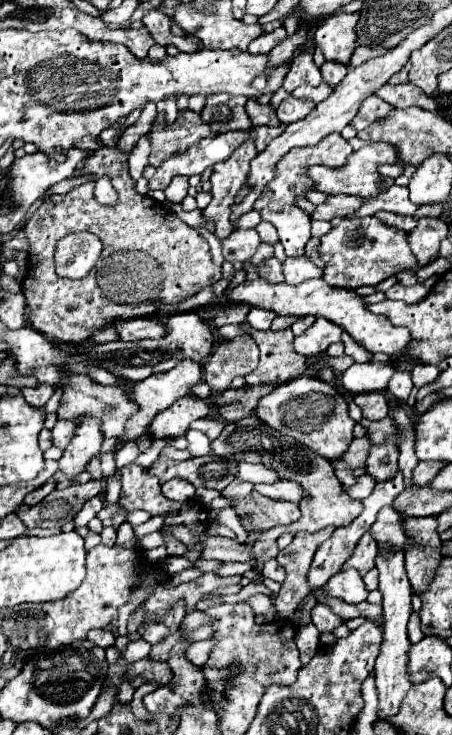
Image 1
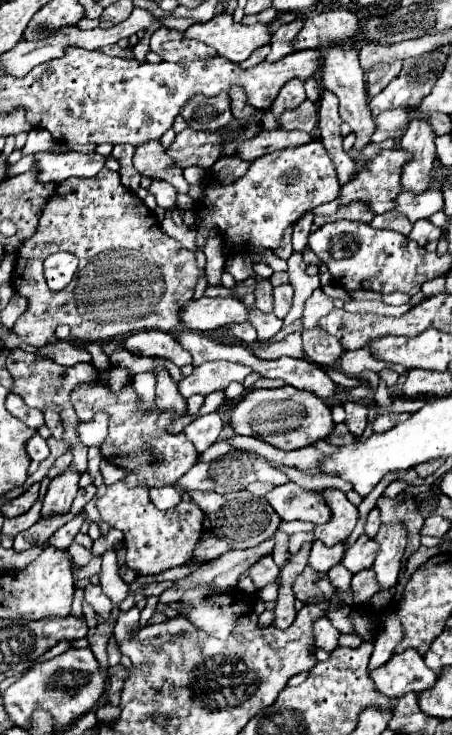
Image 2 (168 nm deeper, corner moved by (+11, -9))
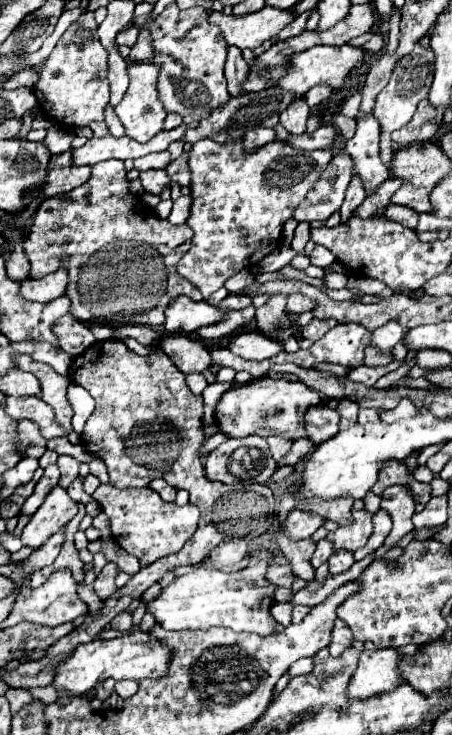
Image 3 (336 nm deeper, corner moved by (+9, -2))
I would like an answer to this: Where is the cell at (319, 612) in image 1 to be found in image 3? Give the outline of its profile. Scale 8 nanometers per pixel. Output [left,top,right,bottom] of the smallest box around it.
[328,620,354,658]

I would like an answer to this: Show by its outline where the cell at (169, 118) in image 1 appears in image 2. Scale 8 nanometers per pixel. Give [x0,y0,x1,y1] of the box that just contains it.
[134,139,188,193]

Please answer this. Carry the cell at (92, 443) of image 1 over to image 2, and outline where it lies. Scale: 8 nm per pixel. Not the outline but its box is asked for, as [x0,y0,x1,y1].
[42,465,80,517]

